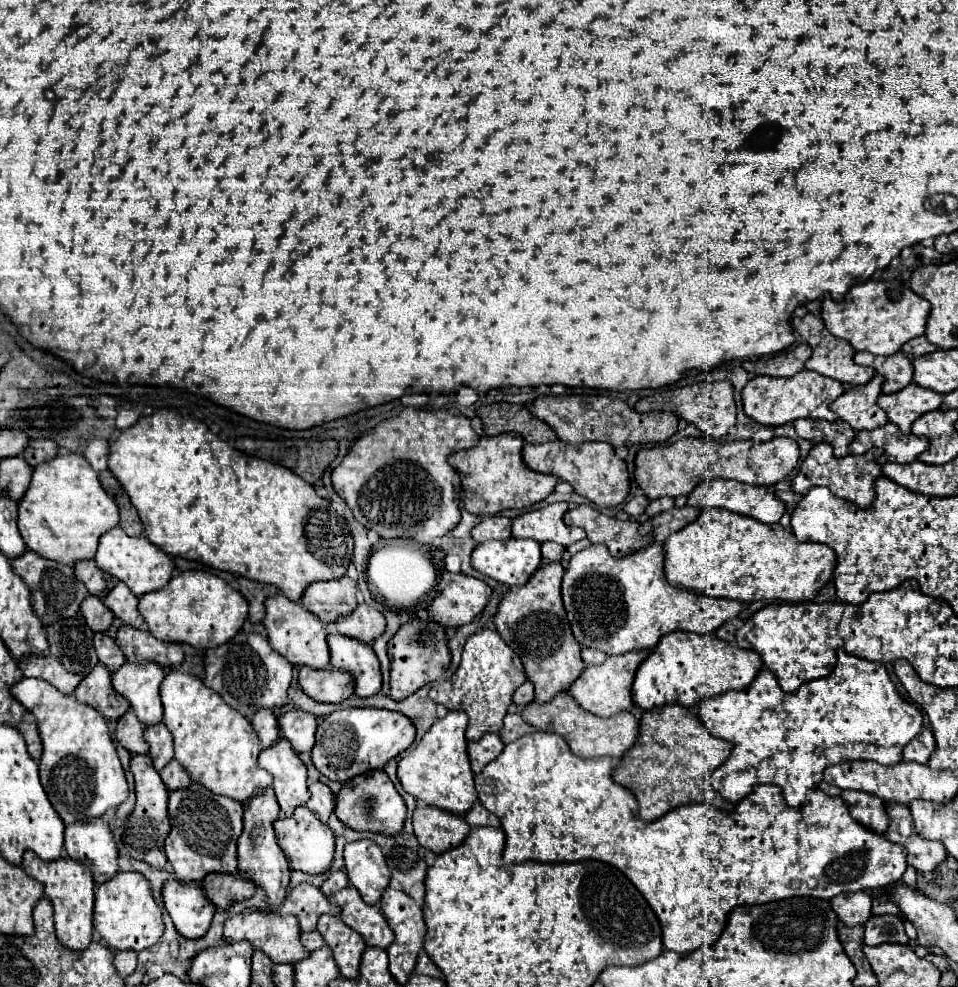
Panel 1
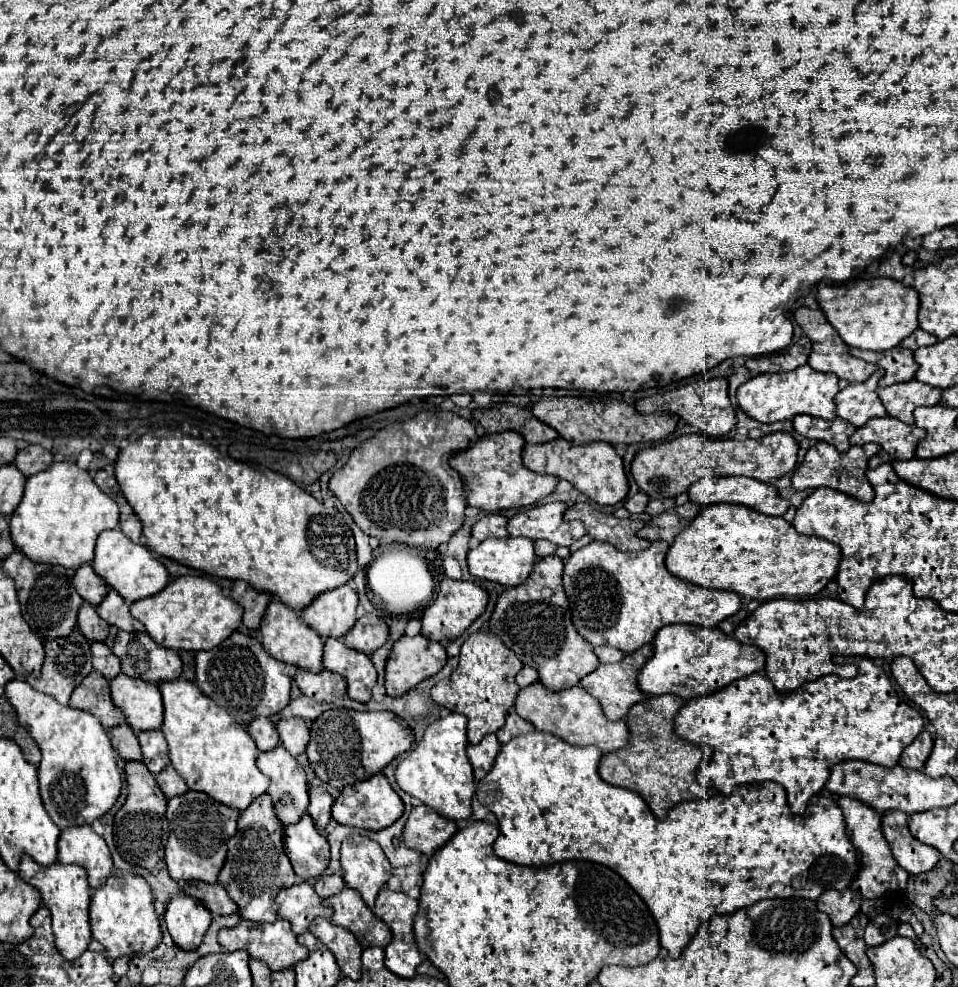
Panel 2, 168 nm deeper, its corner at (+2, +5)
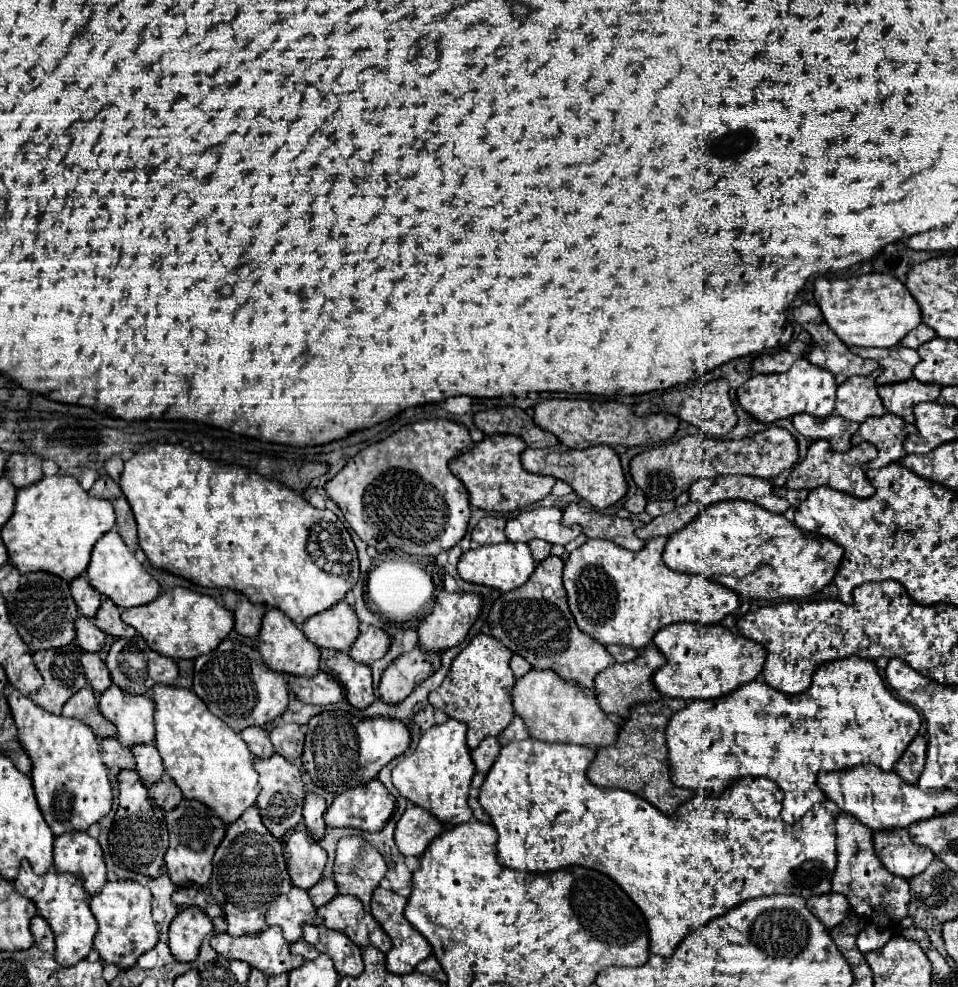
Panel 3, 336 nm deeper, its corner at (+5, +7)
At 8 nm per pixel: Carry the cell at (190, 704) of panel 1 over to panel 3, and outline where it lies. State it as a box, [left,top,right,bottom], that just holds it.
[151,685,259,823]

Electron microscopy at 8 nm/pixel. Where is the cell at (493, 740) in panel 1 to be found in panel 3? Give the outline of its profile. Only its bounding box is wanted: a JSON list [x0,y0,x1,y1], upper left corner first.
[471,737,501,787]

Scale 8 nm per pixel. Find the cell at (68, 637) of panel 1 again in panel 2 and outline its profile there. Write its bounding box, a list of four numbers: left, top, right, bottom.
[26,629,92,705]

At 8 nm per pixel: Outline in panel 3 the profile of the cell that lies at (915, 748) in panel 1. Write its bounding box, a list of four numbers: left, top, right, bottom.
[895,737,927,783]

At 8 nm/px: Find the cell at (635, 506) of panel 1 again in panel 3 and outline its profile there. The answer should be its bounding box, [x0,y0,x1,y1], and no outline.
[625,493,647,513]

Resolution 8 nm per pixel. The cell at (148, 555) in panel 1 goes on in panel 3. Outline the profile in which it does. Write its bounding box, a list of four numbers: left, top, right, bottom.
[87,529,161,609]

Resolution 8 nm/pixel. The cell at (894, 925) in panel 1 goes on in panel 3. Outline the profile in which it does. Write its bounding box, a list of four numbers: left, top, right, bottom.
[857,923,893,953]

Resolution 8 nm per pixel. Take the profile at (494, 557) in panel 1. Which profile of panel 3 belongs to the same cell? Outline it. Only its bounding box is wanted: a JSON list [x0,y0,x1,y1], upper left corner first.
[459,543,535,591]

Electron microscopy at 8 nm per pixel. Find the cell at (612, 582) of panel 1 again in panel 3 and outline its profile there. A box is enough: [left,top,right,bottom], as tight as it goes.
[563,537,739,649]

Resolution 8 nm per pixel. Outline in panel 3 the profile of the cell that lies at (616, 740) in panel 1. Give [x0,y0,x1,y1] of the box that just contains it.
[513,669,619,747]

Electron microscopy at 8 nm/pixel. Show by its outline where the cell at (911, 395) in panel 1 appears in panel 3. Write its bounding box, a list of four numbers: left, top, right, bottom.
[877,379,941,423]

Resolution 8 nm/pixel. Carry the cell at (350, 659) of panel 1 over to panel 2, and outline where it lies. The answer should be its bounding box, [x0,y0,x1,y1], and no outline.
[324,639,376,703]

